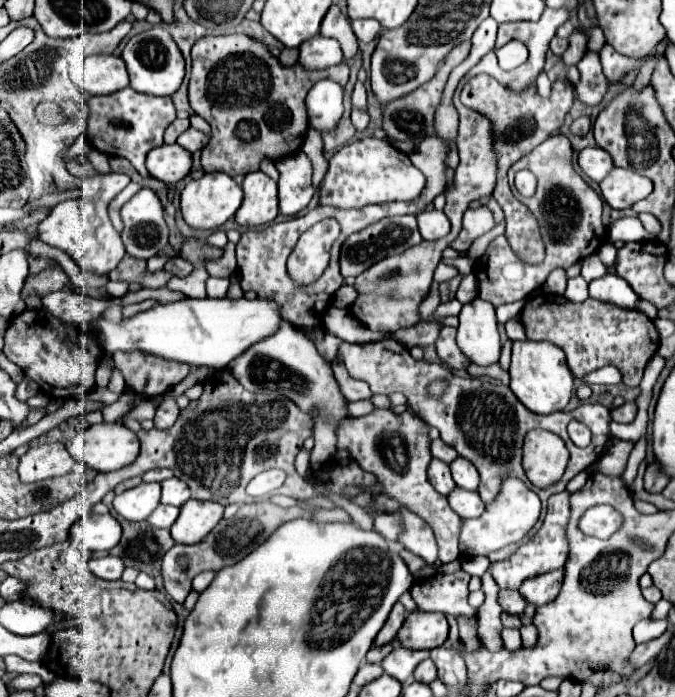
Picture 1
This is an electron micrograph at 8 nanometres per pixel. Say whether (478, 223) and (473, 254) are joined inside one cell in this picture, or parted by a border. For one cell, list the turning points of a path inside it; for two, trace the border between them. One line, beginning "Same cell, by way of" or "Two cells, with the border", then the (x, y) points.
Two cells, with the border (466, 251), (469, 250), (469, 248), (472, 246), (473, 242), (477, 238), (480, 238), (482, 235), (496, 228), (496, 225)

